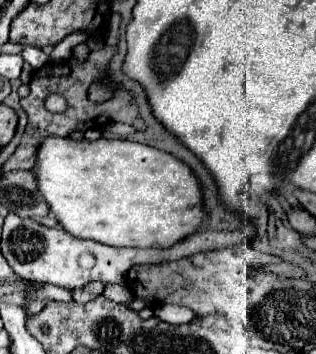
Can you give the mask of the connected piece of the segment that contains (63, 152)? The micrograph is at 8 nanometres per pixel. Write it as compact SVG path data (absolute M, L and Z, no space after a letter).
M47 136L43 138L43 142L37 146L37 154L35 154L35 180L37 180L37 190L41 192L41 196L45 198L45 202L49 204L49 210L57 216L59 226L69 232L71 236L79 236L85 240L95 240L99 244L109 244L109 246L135 246L135 248L167 248L173 242L185 238L187 234L191 234L205 218L203 208L201 208L201 190L199 190L199 182L193 176L193 172L189 170L189 166L185 166L181 160L173 158L167 152L161 152L157 148L145 146L145 144L137 144L137 142L129 142L129 140L109 140L109 138L99 138L95 142L89 140L73 140L71 136Z

